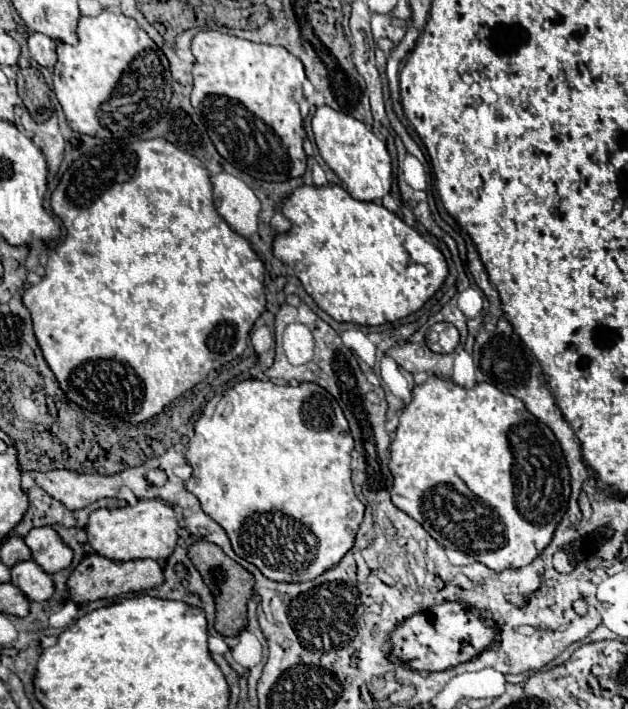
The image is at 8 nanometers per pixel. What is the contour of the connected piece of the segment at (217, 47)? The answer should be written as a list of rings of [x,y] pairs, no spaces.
[[[220,31],[196,33],[192,39],[192,55],[196,57],[192,69],[192,107],[202,115],[206,133],[216,151],[234,167],[262,181],[286,181],[290,177],[304,175],[306,153],[302,147],[302,117],[298,105],[304,99],[302,81],[306,75],[300,59],[290,55],[284,47],[252,43]]]

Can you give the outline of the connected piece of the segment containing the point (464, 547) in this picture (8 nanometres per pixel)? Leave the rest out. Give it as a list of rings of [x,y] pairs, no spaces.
[[[430,375],[422,385],[416,385],[412,389],[412,401],[402,409],[400,423],[394,431],[394,439],[390,445],[390,453],[392,453],[390,455],[390,471],[394,477],[394,485],[390,491],[392,503],[398,509],[402,509],[404,513],[408,513],[412,519],[416,519],[442,547],[456,549],[456,551],[468,555],[472,561],[480,561],[494,571],[504,571],[508,567],[518,569],[518,567],[530,565],[542,553],[542,549],[552,541],[554,529],[560,523],[560,519],[568,507],[570,473],[568,473],[566,459],[562,455],[560,443],[556,441],[554,433],[550,431],[548,425],[540,423],[534,415],[530,415],[520,399],[516,399],[510,393],[502,393],[500,389],[496,389],[490,383],[476,383],[472,389],[466,389],[466,387],[456,385],[452,379]]]

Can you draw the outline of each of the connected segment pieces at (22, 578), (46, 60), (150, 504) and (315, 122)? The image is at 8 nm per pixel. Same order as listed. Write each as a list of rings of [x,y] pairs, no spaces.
[[[32,559],[20,561],[12,567],[12,583],[20,587],[30,601],[46,601],[54,595],[52,575]]]
[[[30,33],[28,47],[30,47],[32,59],[36,59],[42,67],[52,71],[52,67],[56,63],[56,41],[42,33]]]
[[[140,499],[134,507],[126,505],[120,509],[96,509],[88,519],[86,531],[92,549],[108,559],[154,559],[164,563],[176,547],[178,527],[176,513],[170,505],[160,499]]]
[[[324,105],[318,107],[312,117],[312,131],[322,159],[338,175],[338,179],[344,183],[346,191],[352,197],[358,197],[360,201],[378,201],[390,191],[390,153],[386,149],[386,143],[378,139],[362,121]]]

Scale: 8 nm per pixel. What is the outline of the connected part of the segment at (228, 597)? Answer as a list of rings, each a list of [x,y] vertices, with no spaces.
[[[202,539],[196,541],[194,545],[190,545],[188,555],[216,597],[216,623],[214,623],[216,631],[226,637],[236,637],[240,631],[244,631],[244,627],[248,623],[246,603],[254,595],[254,591],[252,591],[254,575],[250,571],[246,571],[240,563],[230,559],[218,545],[214,545],[210,541],[202,541]]]

